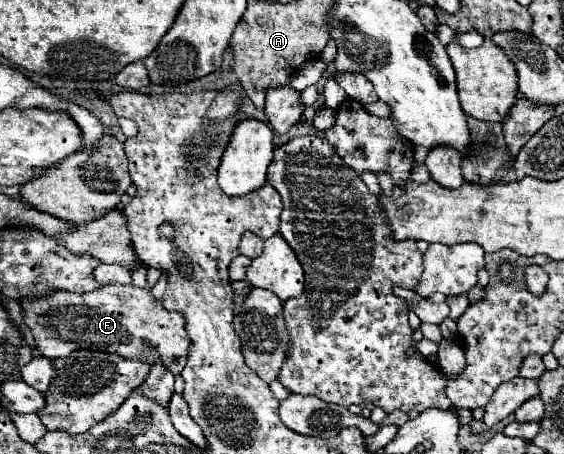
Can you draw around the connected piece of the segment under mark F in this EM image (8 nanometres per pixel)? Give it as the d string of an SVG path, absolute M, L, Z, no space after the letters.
M105 284L103 288L87 294L57 290L47 298L21 298L19 304L23 308L23 320L35 338L35 348L47 358L69 356L73 350L87 348L87 350L103 350L119 356L145 358L151 364L155 360L161 360L167 366L167 370L171 370L173 374L179 374L185 366L187 348L189 348L189 338L185 334L185 318L183 314L167 312L147 288L137 288L133 284Z

